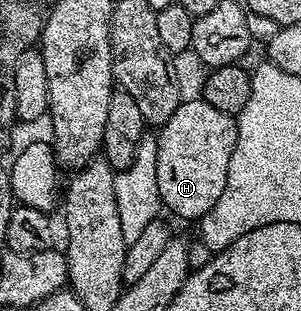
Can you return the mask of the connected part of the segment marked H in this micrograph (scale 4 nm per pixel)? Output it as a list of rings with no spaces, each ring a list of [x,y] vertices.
[[[203,98],[196,100],[185,99],[170,114],[163,124],[159,125],[156,136],[158,150],[158,194],[161,205],[168,208],[176,216],[184,220],[199,221],[222,198],[222,190],[226,190],[226,174],[230,170],[230,158],[234,154],[236,145],[237,117],[226,114],[210,106]]]

